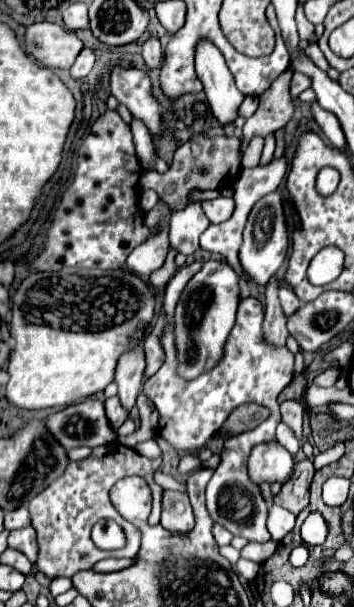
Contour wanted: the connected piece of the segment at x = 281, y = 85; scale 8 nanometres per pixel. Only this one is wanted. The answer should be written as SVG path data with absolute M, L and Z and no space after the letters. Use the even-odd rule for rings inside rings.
M286 70L280 74L274 84L260 94L260 106L250 116L244 124L244 136L242 136L242 150L246 150L250 136L266 136L270 132L276 132L284 128L292 114L294 114L294 98L290 96L290 80L292 80L292 70Z

